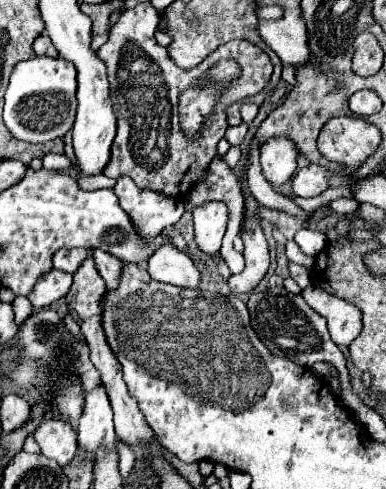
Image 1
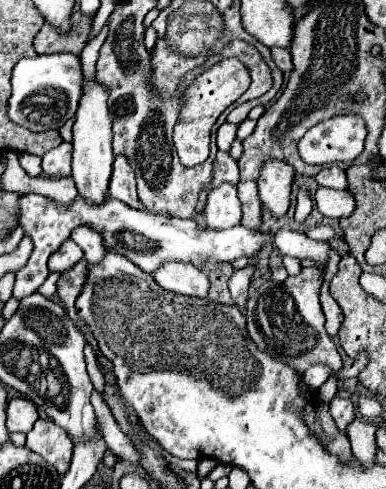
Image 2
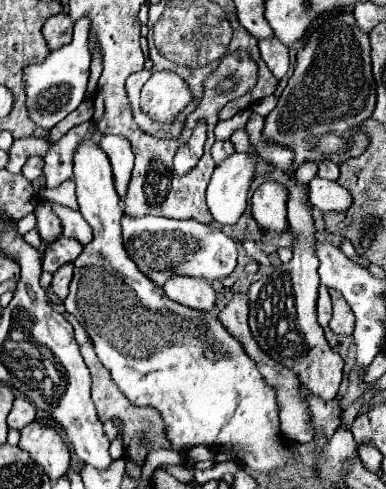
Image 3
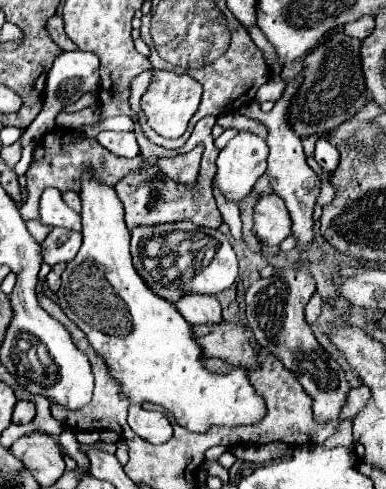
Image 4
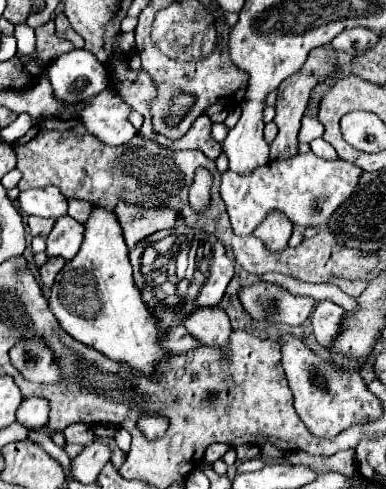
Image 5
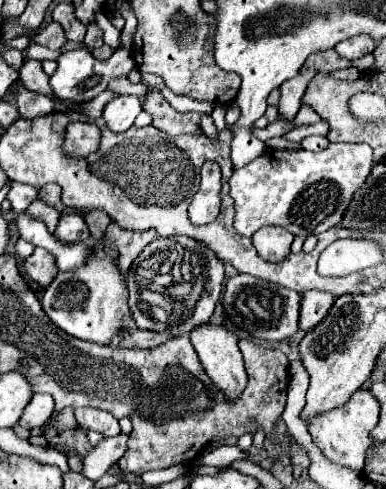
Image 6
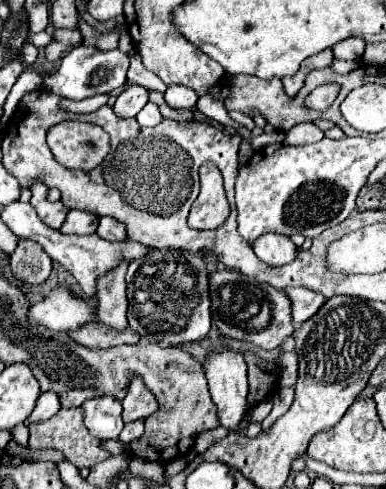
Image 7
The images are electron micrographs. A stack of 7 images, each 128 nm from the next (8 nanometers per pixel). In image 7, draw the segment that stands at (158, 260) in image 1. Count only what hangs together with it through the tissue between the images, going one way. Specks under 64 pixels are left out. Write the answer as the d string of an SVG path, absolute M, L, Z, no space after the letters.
M234 350L214 352L204 362L204 370L206 370L206 380L208 380L212 400L218 408L220 426L224 426L230 434L240 434L240 422L248 412L248 376L246 376L244 356Z

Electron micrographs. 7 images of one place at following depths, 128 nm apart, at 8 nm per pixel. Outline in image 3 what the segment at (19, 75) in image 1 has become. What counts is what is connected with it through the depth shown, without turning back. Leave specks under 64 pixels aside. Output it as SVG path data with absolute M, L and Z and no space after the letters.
M88 18L78 20L74 26L74 40L68 46L52 50L42 64L34 64L24 70L28 112L32 122L38 124L38 128L44 130L54 128L84 100L84 92L90 76L90 64L92 64L92 54L88 48L88 26L90 26Z

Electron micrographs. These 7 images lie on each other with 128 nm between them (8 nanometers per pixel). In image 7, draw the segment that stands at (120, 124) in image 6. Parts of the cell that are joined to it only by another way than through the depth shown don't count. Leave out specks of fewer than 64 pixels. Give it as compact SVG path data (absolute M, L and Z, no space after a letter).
M132 84L128 90L124 90L114 104L114 112L122 118L134 118L150 100L150 90L144 86Z

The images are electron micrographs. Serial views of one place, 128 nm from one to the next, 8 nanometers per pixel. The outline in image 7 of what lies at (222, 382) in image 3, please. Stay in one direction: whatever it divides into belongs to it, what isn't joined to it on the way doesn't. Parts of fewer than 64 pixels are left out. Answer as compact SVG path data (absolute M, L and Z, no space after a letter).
M66 288L52 290L48 298L30 306L28 310L28 320L32 320L32 324L56 332L76 330L82 324L90 322L90 316L92 312L88 302L74 298Z

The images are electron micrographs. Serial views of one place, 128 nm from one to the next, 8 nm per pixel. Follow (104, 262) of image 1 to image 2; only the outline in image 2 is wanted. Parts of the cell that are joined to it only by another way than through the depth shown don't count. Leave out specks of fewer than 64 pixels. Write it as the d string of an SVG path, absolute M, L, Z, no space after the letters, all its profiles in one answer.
M88 226L76 228L76 230L72 230L70 238L82 248L84 258L88 262L102 260L102 256L104 256L104 244L102 244L102 236L94 228L88 228Z

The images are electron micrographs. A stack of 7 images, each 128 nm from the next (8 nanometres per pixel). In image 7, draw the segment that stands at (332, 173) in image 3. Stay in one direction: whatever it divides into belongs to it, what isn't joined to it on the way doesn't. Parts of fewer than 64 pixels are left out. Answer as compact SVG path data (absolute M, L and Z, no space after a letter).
M296 124L290 130L284 132L284 140L282 144L290 144L290 146L300 146L300 144L312 144L324 138L324 132L314 126L314 124Z

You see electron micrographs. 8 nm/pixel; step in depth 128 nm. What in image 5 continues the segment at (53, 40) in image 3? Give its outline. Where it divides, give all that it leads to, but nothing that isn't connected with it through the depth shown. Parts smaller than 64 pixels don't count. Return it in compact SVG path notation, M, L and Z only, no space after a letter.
M60 12L60 14L56 14L56 18L54 18L54 22L56 22L56 34L60 36L60 38L64 38L64 40L70 40L76 48L84 48L84 40L72 30L72 26L68 24L68 18L64 16L64 12Z

